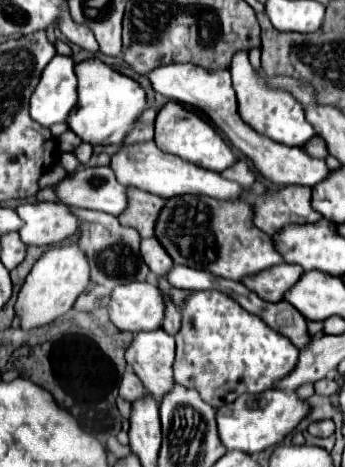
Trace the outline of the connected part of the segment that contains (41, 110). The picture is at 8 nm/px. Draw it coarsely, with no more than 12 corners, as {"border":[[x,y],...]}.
{"border":[[71,56],[43,70],[29,114],[41,126],[65,122],[77,104]]}

